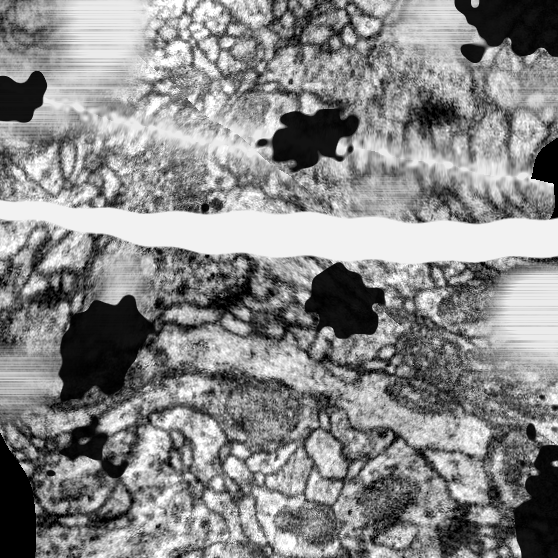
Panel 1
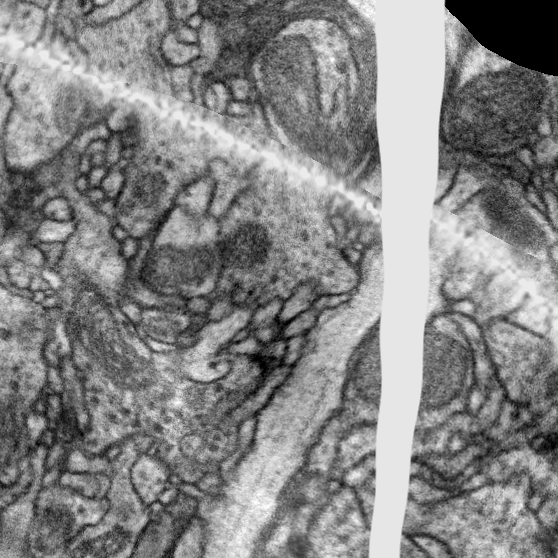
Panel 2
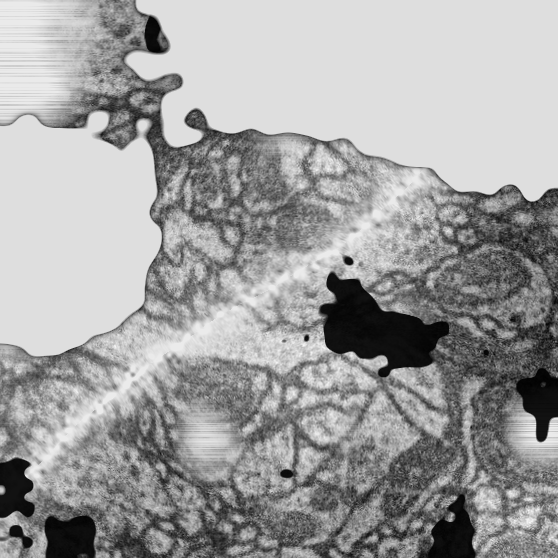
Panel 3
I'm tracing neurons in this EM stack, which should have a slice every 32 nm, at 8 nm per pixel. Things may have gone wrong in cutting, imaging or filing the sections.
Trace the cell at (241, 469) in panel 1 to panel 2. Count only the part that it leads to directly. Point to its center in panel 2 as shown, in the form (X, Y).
(495, 398)

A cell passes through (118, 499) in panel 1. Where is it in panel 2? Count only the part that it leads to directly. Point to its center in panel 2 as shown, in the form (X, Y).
(437, 550)

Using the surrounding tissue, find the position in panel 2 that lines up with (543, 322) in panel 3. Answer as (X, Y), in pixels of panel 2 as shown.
(351, 41)

